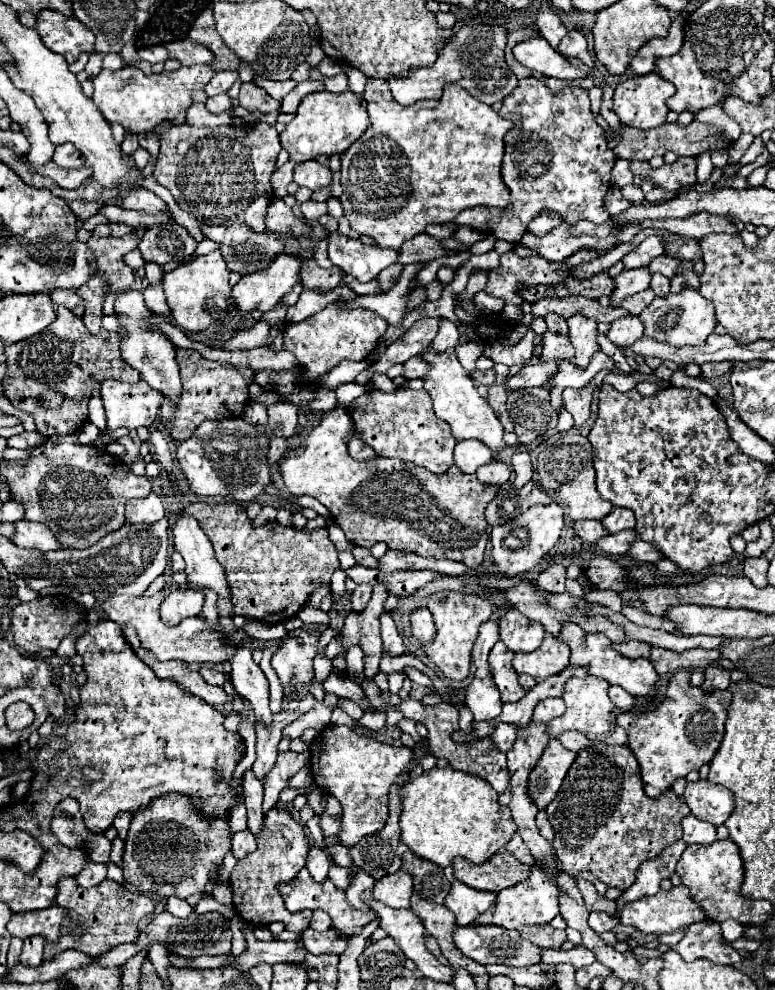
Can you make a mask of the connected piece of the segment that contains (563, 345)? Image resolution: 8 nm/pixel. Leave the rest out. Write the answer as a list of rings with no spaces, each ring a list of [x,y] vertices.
[[[547,330],[541,338],[541,362],[547,362],[547,360],[553,360],[557,366],[561,360],[567,360],[567,362],[573,362],[573,352],[575,348],[571,348],[571,342],[565,334],[559,334],[559,332],[551,332]]]

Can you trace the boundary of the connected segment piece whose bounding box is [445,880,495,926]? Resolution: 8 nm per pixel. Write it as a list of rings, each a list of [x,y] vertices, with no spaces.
[[[453,880],[449,894],[445,896],[445,906],[455,914],[459,926],[469,926],[477,914],[483,914],[495,902],[493,892],[473,890],[459,880]]]

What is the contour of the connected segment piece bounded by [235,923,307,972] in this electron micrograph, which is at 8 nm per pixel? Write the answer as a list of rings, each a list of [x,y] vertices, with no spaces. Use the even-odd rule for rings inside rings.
[[[244,923],[242,931],[247,935],[247,952],[235,958],[235,968],[247,972],[253,966],[265,962],[265,964],[303,964],[307,950],[299,946],[297,942],[281,942],[281,940],[269,940],[269,942],[259,942],[255,938],[253,926]]]

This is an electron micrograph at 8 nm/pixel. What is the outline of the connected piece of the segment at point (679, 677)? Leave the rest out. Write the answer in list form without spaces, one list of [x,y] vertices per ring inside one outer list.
[[[689,670],[675,672],[667,686],[667,696],[655,712],[623,712],[617,716],[617,724],[629,734],[629,748],[641,766],[643,790],[649,798],[661,796],[677,778],[685,778],[691,770],[699,770],[703,764],[709,764],[725,734],[723,724],[731,692],[723,690],[703,694],[701,688],[689,686],[689,676]]]

